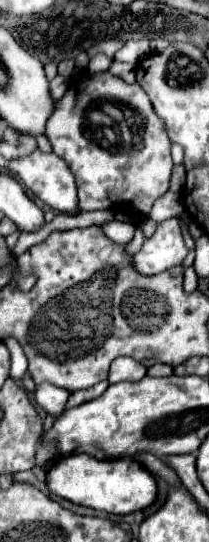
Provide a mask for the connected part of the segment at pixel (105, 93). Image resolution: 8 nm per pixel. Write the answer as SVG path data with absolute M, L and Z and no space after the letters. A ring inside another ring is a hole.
M108 71L96 75L78 73L72 77L68 91L58 101L54 101L54 113L46 121L44 135L50 141L52 151L66 161L70 173L76 179L78 213L112 209L148 215L154 201L170 189L174 167L170 155L170 139L164 121L154 113L148 95L138 83L126 83Z

